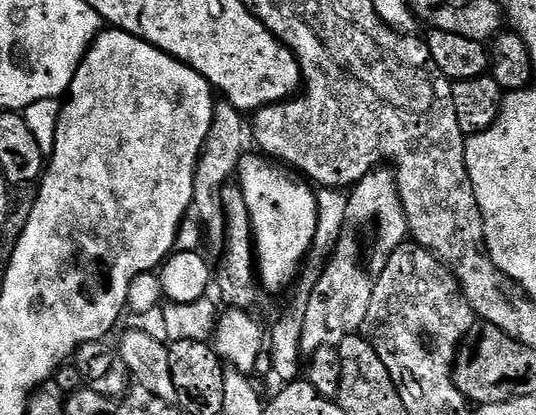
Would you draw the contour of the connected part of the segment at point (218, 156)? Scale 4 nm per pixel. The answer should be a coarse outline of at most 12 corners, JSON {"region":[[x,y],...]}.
{"region":[[231,103],[213,108],[197,157],[192,213],[225,244],[221,189],[247,152],[247,122]]}

